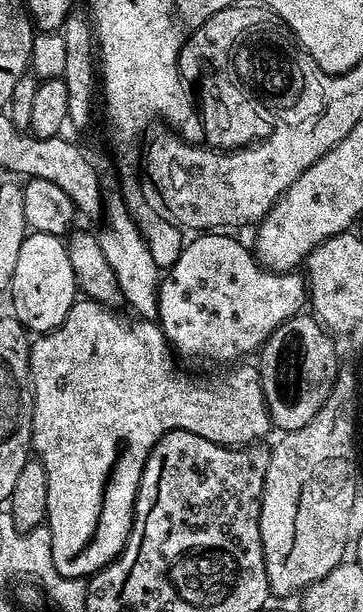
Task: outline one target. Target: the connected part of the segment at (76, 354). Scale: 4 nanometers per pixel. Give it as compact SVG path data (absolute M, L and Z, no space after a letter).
M76 299L60 328L42 333L29 348L31 391L35 393L31 446L45 466L49 482L45 526L51 532L53 566L68 580L90 578L112 560L119 559L131 532L131 520L137 514L135 499L143 467L159 437L176 428L212 424L219 428L218 443L241 448L262 441L259 439L273 428L263 383L254 363L228 367L216 384L190 380L175 368L176 357L155 320L122 320L119 314L95 300Z

